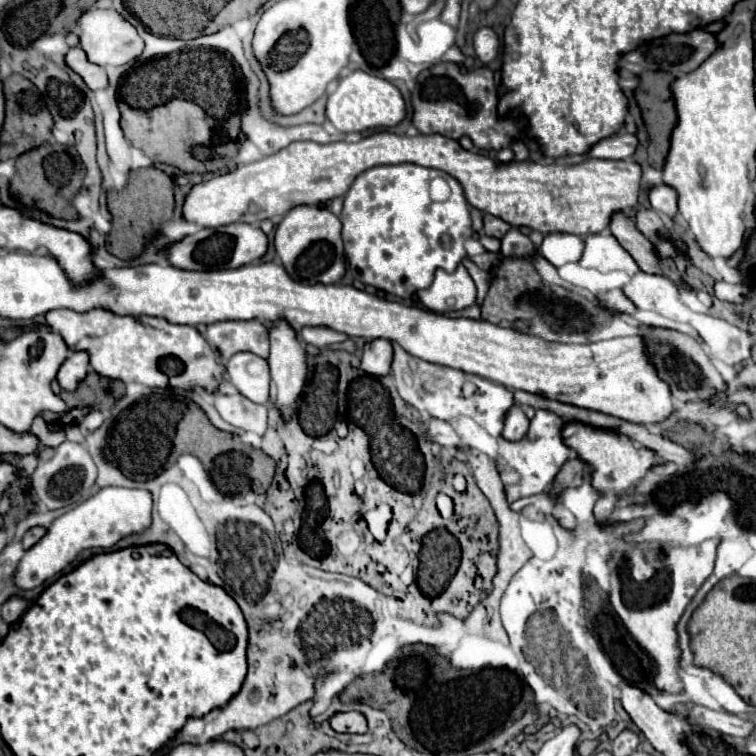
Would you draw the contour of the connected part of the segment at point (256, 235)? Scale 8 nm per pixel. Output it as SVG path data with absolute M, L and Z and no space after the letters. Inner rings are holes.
M232 223L218 229L202 229L194 235L184 237L180 243L172 245L168 251L168 261L174 267L190 271L214 271L214 269L236 269L258 261L268 249L268 237L260 227L246 223Z

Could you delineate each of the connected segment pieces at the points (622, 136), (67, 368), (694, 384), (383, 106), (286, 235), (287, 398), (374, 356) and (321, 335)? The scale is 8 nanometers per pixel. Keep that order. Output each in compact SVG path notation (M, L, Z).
M620 131L608 139L598 141L592 149L590 149L590 157L598 157L598 159L630 159L634 155L638 147L638 137L630 135L626 131Z
M70 353L58 371L58 383L64 391L76 391L88 373L88 353Z
M652 329L652 333L646 333L644 337L648 341L648 349L652 349L652 361L656 361L656 367L660 369L660 377L664 377L668 385L672 385L672 395L678 401L682 403L710 401L716 393L728 389L726 381L722 379L718 369L712 365L702 343L696 341L694 337L674 331L674 329Z
M352 71L348 77L338 81L338 87L332 95L328 95L326 117L332 125L342 133L362 133L378 127L396 127L406 117L406 103L398 87L390 81L368 75L364 71Z
M296 207L276 227L274 247L276 253L294 281L316 285L316 283L338 283L346 271L344 245L340 237L340 219L328 209L318 207Z
M284 321L276 323L270 331L270 375L272 381L276 383L276 407L282 413L282 419L288 419L298 403L298 397L302 395L302 389L308 379L308 367L306 367L306 355L304 355L304 345L298 339L298 333Z
M368 341L362 351L362 369L374 377L388 375L392 365L392 353L394 351L390 341Z
M302 329L300 331L302 339L314 347L328 347L328 345L334 345L334 343L342 343L346 341L348 337L344 333L332 333L330 329Z

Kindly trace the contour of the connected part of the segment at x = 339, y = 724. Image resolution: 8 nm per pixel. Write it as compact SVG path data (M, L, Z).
M344 711L344 713L334 713L328 719L330 727L338 733L366 733L366 717L358 711Z

